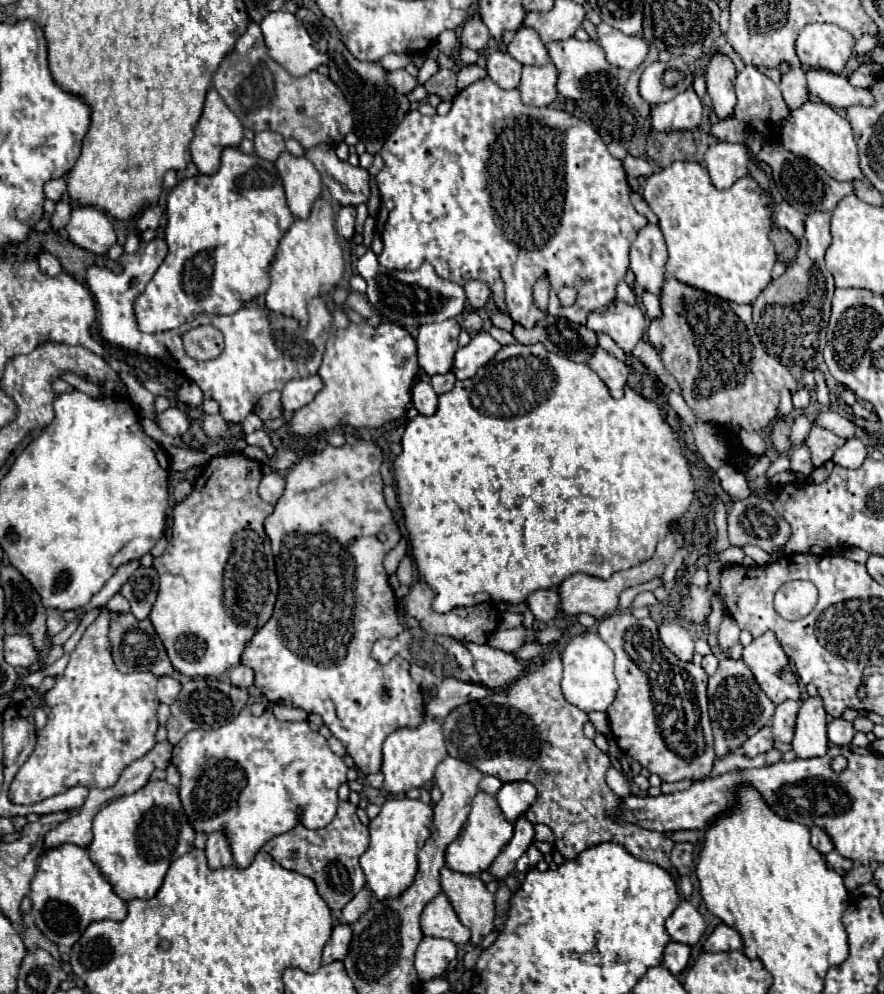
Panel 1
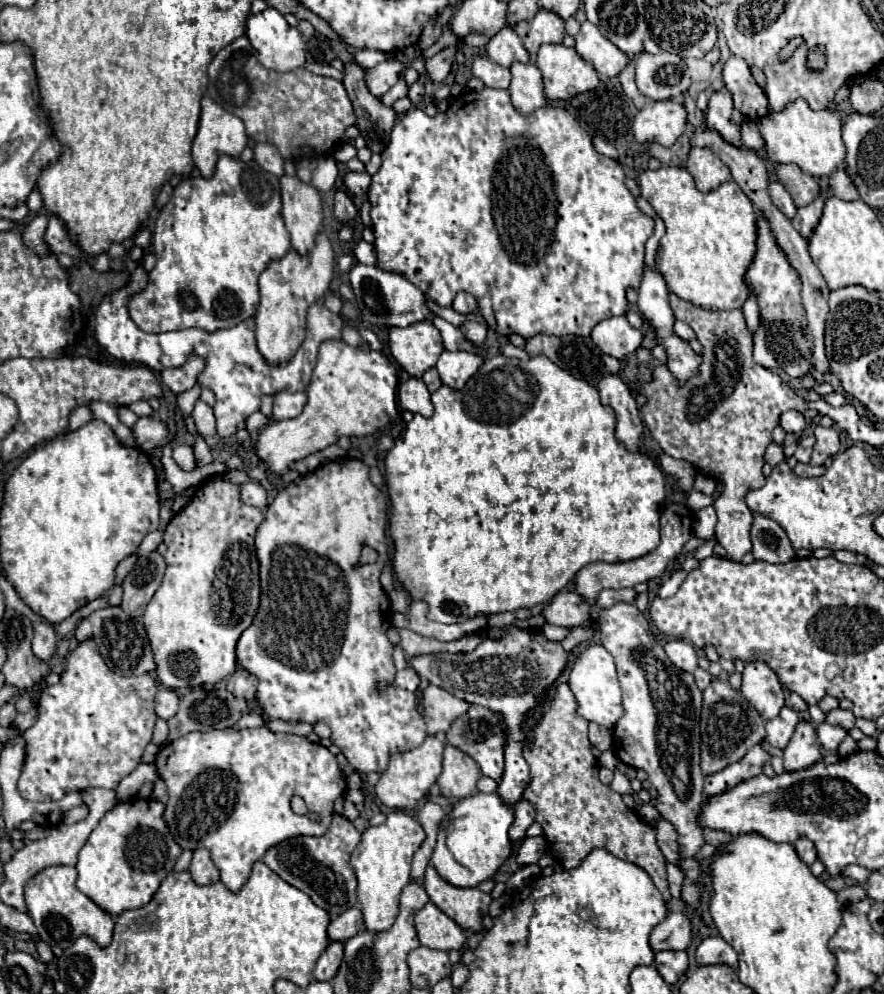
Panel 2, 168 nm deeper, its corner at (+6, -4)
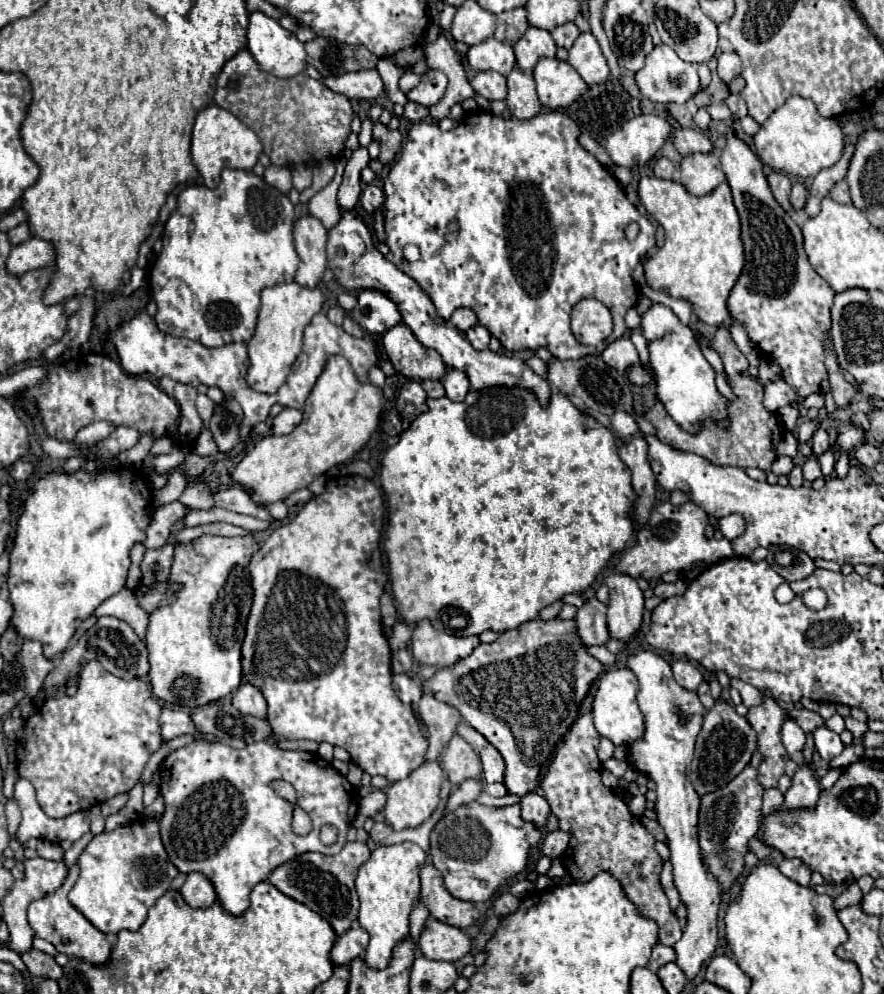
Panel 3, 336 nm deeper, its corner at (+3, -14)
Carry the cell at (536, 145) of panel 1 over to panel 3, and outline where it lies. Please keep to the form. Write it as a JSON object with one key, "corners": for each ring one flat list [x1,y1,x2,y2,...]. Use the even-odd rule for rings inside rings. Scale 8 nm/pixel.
{"corners":[[476,110,476,112,468,112,460,120,460,124,456,128,452,128,450,132,442,132,436,122,412,124,412,128,408,130,408,136,400,148,398,160,394,160,394,166,390,166,390,172,384,178,384,196,386,196,386,200,384,200,384,230,388,236,386,246,390,248,390,252,386,254,386,260,396,264,396,268,400,268,404,274,412,276,420,284,420,288,434,302,436,314,442,320,450,320,452,312,460,306,472,308,476,312,480,324,486,326,492,332,492,336,496,336,502,342,502,346,510,352,536,350,538,346,544,346,552,352,552,356,556,356,560,360,580,358,586,354,600,354,604,350,602,348,604,344,586,346,574,338,574,334,570,330,570,310,576,306,576,302,580,302,584,298,596,298,610,310,610,314,614,318,614,330,612,330,612,336,608,340,612,342,612,340,624,336,628,330,624,324,624,314,630,306,636,306,636,302,640,298,640,292,636,290,636,284,632,280,632,272,638,266,640,258,652,246,656,246,656,228,626,198,620,182,590,152,586,152,580,146,578,138,580,138,580,128,576,126,576,122,570,116,566,116,562,112,554,112,554,110,544,110,530,120,516,120,512,116,504,118,504,116,494,114,494,112,490,114,486,110],[630,222,640,224,640,234,634,240,624,238,624,228],[406,244,416,244,420,248,418,262,406,262,402,258,402,248]]}

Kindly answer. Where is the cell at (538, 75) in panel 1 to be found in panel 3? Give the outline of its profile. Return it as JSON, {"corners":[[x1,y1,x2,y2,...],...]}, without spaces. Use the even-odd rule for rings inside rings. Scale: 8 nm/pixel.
{"corners":[[518,68,510,72,506,106,510,114,518,120,528,120,542,110,542,104,536,96,536,82,532,80,532,74,520,72]]}

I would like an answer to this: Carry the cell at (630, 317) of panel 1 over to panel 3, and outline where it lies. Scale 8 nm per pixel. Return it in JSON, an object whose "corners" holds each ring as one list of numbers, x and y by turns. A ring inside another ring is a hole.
{"corners":[[622,336,622,338,616,338,614,342,610,342,606,346,606,350,602,352,602,360,610,368,616,368,618,372,626,372,630,366,640,362,638,352,628,336]]}

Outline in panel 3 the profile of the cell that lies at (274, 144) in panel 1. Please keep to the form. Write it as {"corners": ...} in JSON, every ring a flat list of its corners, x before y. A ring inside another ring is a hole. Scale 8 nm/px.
{"corners":[[270,164,266,168,266,172,264,172,264,180,268,184,272,184,274,188,278,188,280,192,284,192,284,194,288,194,290,188,292,188,292,172,286,166,274,166,274,164]]}

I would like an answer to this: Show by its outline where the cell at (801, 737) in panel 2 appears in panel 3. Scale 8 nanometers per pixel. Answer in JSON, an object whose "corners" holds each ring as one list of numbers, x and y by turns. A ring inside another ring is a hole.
{"corners":[[802,762,792,776,792,784,788,792,784,794,784,810,790,808,812,808,820,794,820,782,814,774,814,768,806,762]]}

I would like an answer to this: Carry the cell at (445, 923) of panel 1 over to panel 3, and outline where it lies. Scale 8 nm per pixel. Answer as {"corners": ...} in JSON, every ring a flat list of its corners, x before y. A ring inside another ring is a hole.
{"corners":[[428,918,420,934,418,946,426,958,446,962,456,962,472,950,470,938,460,928,448,926,434,918]]}

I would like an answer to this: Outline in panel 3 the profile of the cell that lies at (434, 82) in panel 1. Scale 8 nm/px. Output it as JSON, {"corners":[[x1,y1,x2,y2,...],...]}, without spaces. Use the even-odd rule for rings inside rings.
{"corners":[[408,102,408,104,404,106,404,118,410,120,410,122,426,120,426,118,428,118,428,108,424,108,422,104,412,104,412,102]]}

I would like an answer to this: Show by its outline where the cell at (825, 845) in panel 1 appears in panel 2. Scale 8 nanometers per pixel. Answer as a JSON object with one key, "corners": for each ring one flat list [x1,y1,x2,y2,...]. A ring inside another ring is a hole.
{"corners":[[799,838,797,842,793,842,793,848,797,850,799,858,801,858,807,866,811,866,811,864,817,860,817,850,815,850,813,842,809,842,807,838]]}

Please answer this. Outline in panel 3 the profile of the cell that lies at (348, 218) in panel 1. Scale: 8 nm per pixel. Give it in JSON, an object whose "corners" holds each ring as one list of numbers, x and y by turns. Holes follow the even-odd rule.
{"corners":[[358,148,352,158,348,160,346,168,344,168,344,178,342,178,342,184,338,188,338,206,340,210,348,212,348,210,354,210,358,198,360,198,360,192,362,192,362,184,360,184,360,172,362,168,366,168,370,162,368,158,368,150,366,148]]}

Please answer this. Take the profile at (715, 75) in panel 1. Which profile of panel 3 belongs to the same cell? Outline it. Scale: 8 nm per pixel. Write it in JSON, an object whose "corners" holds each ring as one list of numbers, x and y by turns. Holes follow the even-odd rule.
{"corners":[[736,134,726,136,726,148,720,152,722,172,726,174,726,182,732,188,734,206,740,214,742,222,742,242,744,242,744,270,738,278,734,290,728,298,728,310,732,318,740,320,750,336,758,344,758,348,780,364,784,370,784,380,800,394,810,396,820,390,820,382,826,380,826,366,824,366,824,334,830,330,830,306,834,292,826,280,822,280,810,266,808,256,802,244,800,226,782,210,782,206,774,200,766,176,762,172,762,162,758,156,740,140]]}

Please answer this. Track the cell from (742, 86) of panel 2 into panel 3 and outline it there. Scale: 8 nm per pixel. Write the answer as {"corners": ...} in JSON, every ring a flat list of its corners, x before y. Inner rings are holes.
{"corners":[[724,52,720,54,718,58,718,76,730,84,736,76,742,74,742,64,740,64,740,58,734,54,734,52]]}

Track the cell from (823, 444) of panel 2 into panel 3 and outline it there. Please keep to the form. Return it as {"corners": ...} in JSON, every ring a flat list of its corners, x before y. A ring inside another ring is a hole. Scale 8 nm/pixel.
{"corners":[[808,458,808,460,804,462,804,478,810,480,810,482,814,482,814,480,818,480,818,478,824,478,824,476,822,476,822,470,820,470,820,464,818,464,816,458]]}

